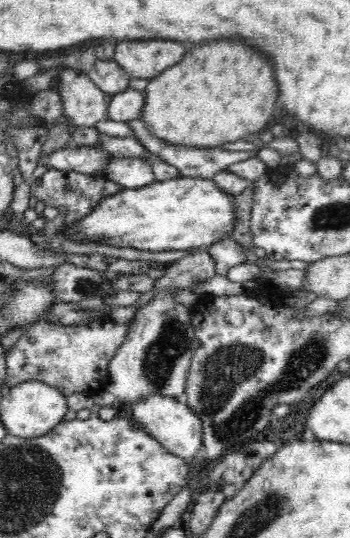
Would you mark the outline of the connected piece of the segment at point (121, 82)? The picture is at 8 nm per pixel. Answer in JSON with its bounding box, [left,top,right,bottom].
[88,59,131,97]

